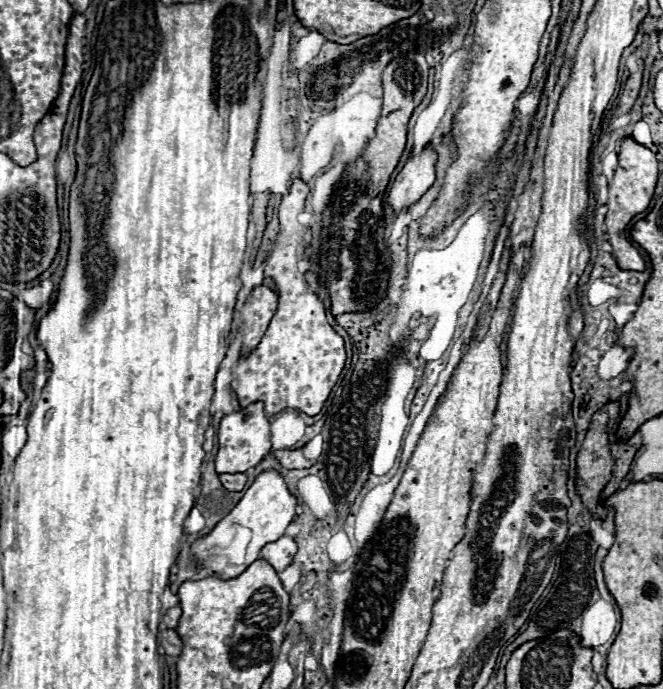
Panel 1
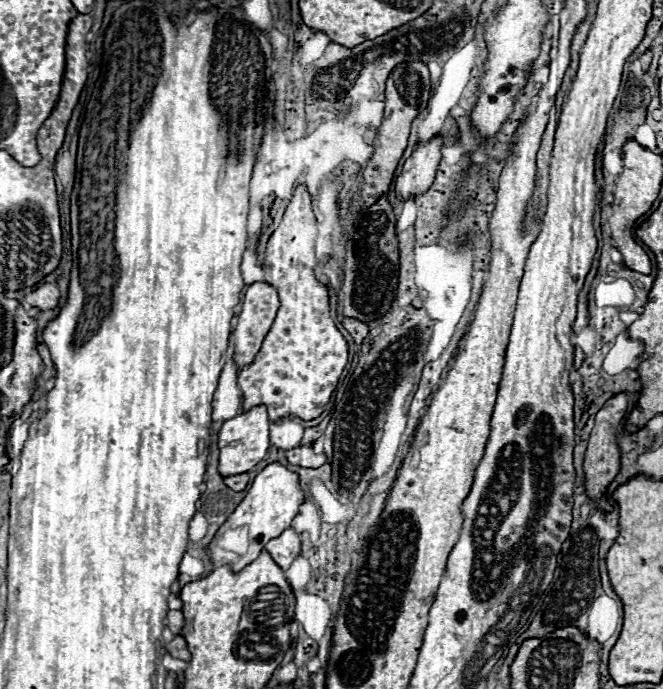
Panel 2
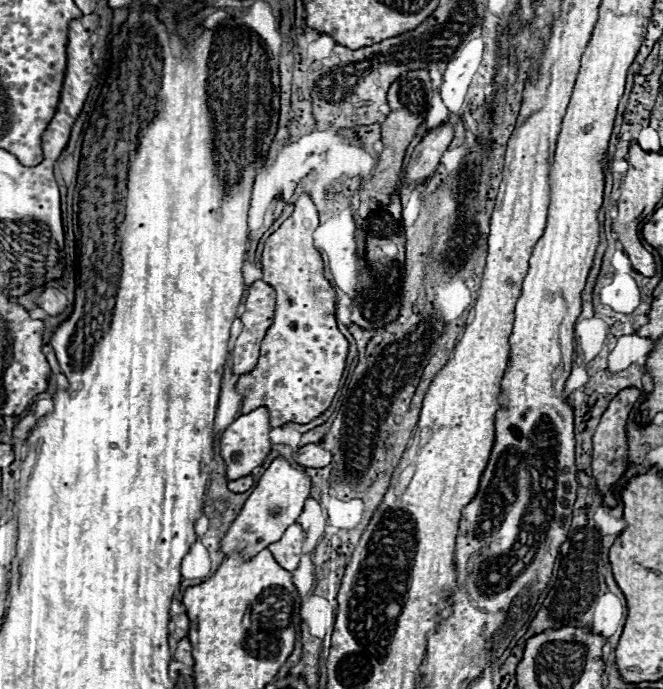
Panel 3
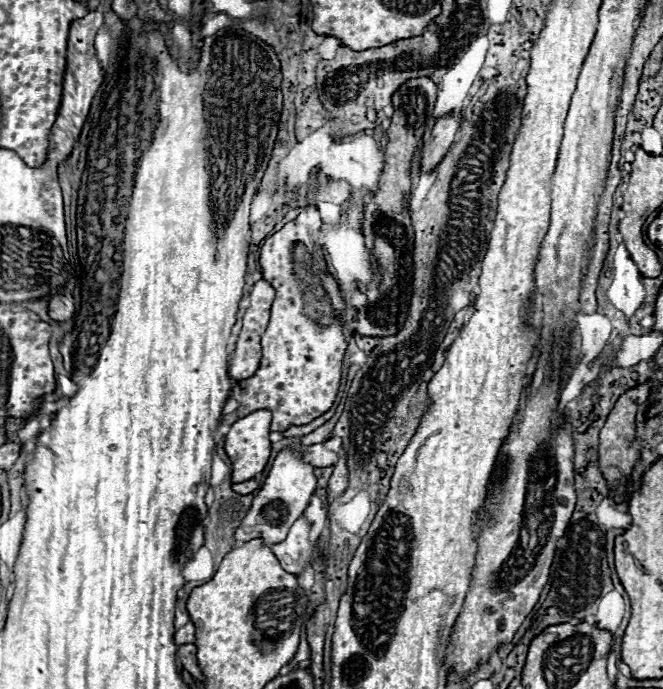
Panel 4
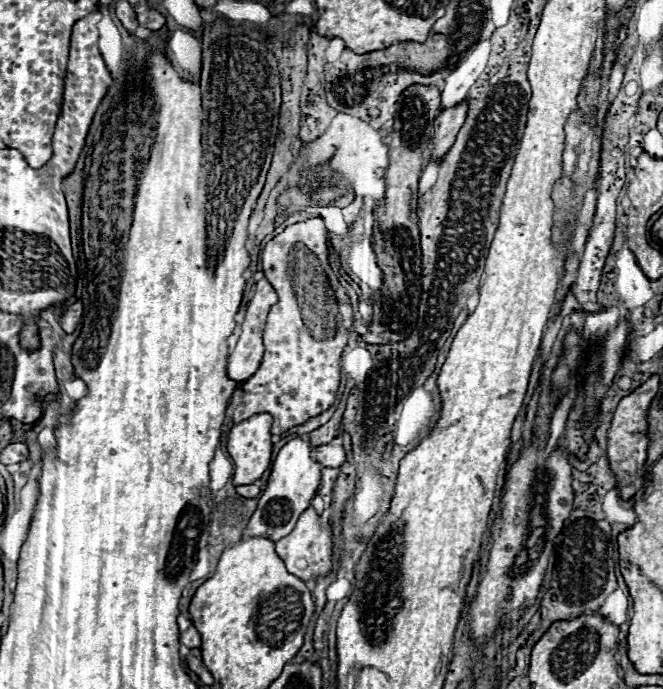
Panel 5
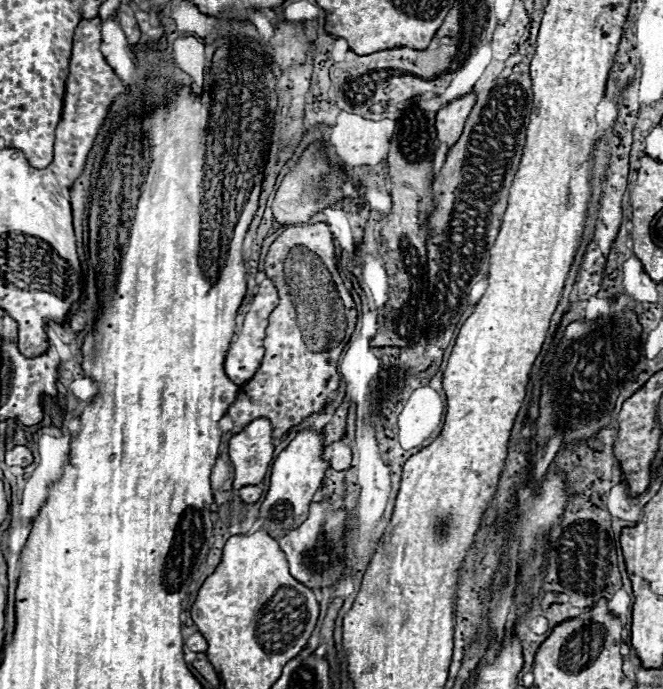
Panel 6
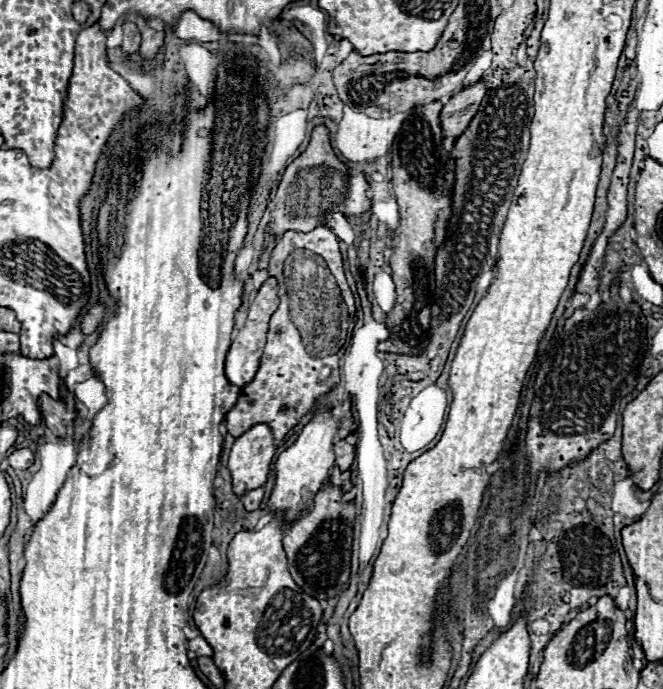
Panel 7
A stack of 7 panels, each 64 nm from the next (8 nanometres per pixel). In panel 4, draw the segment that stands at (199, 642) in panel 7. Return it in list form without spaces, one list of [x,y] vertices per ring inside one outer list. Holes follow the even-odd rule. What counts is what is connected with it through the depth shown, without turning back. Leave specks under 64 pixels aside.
[[[188,622],[188,624],[182,626],[182,628],[178,628],[176,634],[174,634],[174,642],[176,642],[178,646],[182,646],[182,644],[194,644],[194,640],[196,640],[196,636],[194,636],[194,626],[192,626],[192,622]]]

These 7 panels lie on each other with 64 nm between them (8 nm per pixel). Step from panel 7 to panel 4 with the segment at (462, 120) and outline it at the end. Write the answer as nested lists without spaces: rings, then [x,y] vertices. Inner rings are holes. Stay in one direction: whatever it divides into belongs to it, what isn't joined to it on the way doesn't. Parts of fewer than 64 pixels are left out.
[[[446,114],[442,118],[436,120],[436,126],[432,128],[432,138],[430,142],[424,146],[426,150],[422,150],[422,160],[420,160],[420,172],[436,168],[444,154],[450,150],[450,146],[454,144],[454,136],[460,128],[462,118],[454,116],[454,114]]]

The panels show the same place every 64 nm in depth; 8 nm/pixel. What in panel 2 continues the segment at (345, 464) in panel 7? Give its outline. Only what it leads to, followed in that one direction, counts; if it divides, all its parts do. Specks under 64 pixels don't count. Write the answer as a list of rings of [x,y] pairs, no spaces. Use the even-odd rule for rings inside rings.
[[[300,446],[294,450],[286,452],[286,458],[290,464],[302,466],[302,468],[320,468],[322,464],[326,464],[326,454],[316,454],[312,450],[312,446]]]

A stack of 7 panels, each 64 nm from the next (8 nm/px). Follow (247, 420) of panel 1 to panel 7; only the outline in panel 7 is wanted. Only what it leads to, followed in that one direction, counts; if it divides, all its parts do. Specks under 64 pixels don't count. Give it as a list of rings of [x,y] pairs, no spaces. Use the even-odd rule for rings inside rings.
[[[254,424],[234,442],[228,470],[238,496],[244,496],[248,490],[256,490],[266,484],[274,454],[276,446],[272,430],[266,424]]]

